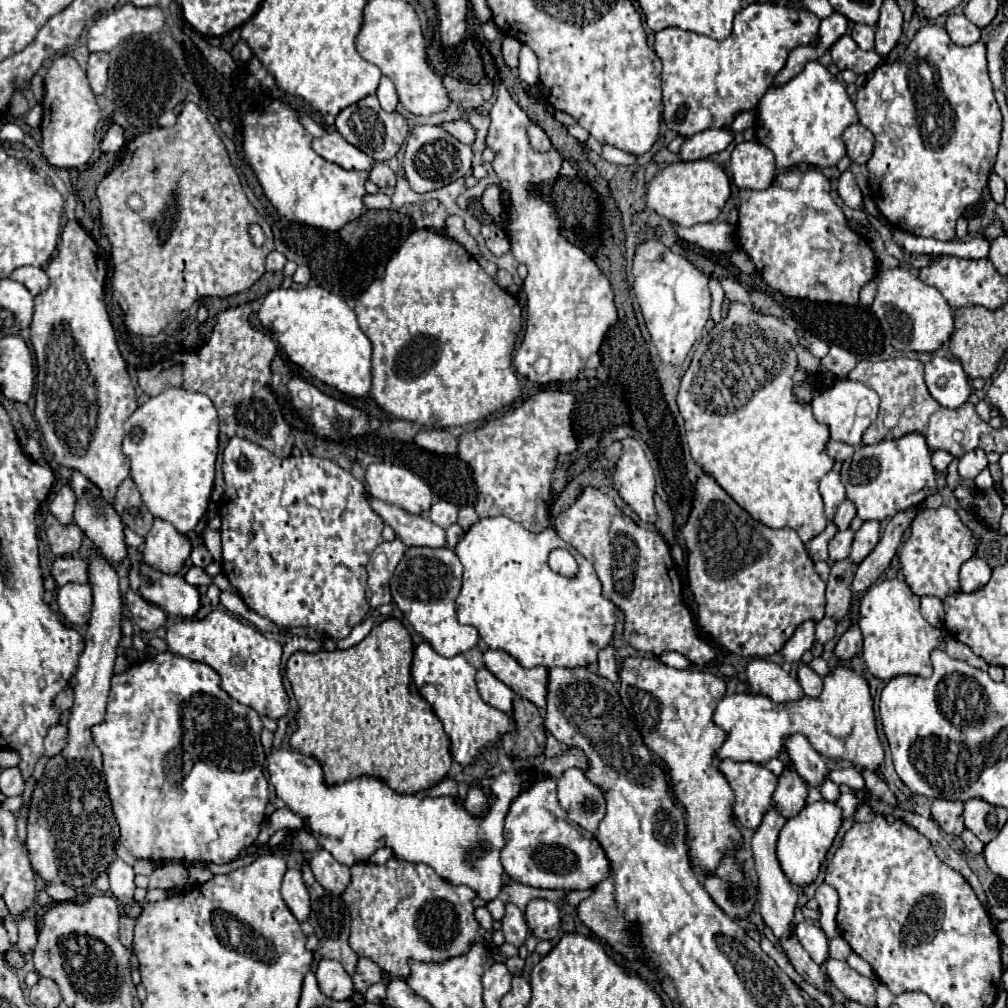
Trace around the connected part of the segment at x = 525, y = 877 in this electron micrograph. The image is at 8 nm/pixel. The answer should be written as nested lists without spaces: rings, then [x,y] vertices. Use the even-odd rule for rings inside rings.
[[[538,778],[510,806],[504,826],[506,846],[502,866],[506,874],[534,888],[584,890],[594,888],[612,874],[612,864],[594,834],[584,828],[572,828],[566,812],[556,800],[556,780]]]

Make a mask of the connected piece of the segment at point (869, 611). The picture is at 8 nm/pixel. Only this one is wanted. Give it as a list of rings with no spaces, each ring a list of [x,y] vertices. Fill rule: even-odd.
[[[898,578],[882,580],[866,592],[860,602],[858,624],[864,636],[862,658],[866,662],[866,668],[870,670],[870,674],[884,682],[902,674],[928,678],[932,674],[930,652],[940,642],[946,642],[950,638],[946,630],[940,630],[922,618],[920,598],[910,590],[906,582]]]

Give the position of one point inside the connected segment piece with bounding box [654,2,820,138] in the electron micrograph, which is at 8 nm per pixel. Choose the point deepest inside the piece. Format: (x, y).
(706, 83)

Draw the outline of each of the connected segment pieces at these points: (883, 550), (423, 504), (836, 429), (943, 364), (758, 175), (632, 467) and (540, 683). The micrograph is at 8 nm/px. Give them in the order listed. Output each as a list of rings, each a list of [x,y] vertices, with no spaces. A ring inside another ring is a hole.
[[[922,504],[914,506],[914,508],[908,508],[904,512],[898,512],[896,516],[890,518],[890,522],[888,522],[888,526],[886,526],[880,542],[860,562],[860,566],[856,570],[856,576],[854,576],[854,582],[852,582],[852,590],[854,590],[856,596],[862,594],[882,574],[882,570],[890,564],[890,560],[894,558],[894,554],[898,550],[898,544],[902,542],[902,536],[906,532],[906,528],[918,516],[920,508],[922,508]]]
[[[384,462],[370,464],[366,470],[366,484],[372,496],[412,514],[428,512],[432,506],[432,490],[408,468]]]
[[[848,378],[836,380],[830,388],[818,392],[816,398],[812,400],[814,416],[830,428],[832,440],[844,442],[844,444],[850,444],[850,446],[862,444],[864,432],[868,430],[868,426],[878,416],[878,404],[880,404],[880,400],[878,400],[874,390],[870,390],[868,386],[864,386],[860,382],[852,382]]]
[[[932,358],[926,364],[926,384],[930,394],[944,408],[960,408],[972,394],[970,380],[962,364],[946,358]]]
[[[744,140],[734,146],[730,156],[732,180],[738,188],[764,190],[776,176],[776,164],[770,148],[756,140]]]
[[[626,438],[622,440],[624,444],[624,454],[618,460],[616,472],[614,472],[614,490],[620,492],[620,496],[624,498],[624,502],[640,516],[642,522],[656,522],[656,508],[654,508],[654,472],[652,466],[648,462],[648,458],[644,456],[642,446],[638,444],[638,440],[634,438]]]
[[[502,650],[484,652],[486,668],[510,686],[518,696],[534,702],[538,708],[546,708],[546,690],[548,690],[548,670],[536,666],[532,670],[522,668],[510,654]]]

